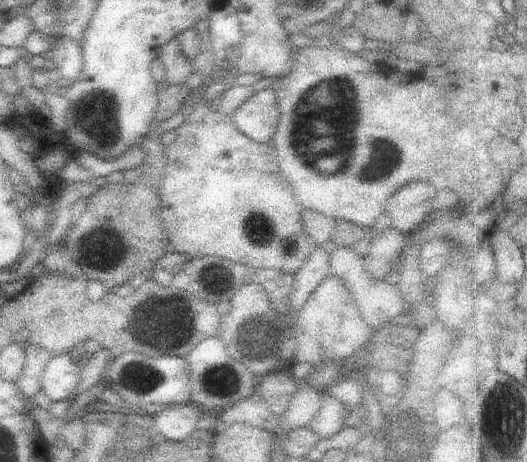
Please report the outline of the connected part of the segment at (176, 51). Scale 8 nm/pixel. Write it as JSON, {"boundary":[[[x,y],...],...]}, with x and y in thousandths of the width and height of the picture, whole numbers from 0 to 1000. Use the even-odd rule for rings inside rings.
{"boundary":[[[336,76],[309,106],[304,119],[313,149],[313,177],[324,186],[355,182],[359,169],[370,158],[368,141],[345,110],[342,76]]]}

